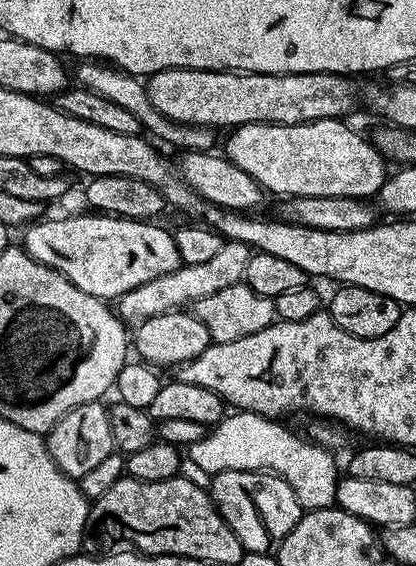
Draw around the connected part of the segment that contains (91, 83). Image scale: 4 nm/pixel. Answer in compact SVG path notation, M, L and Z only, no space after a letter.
M83 60L80 61L78 65L79 67L73 70L74 81L80 86L97 92L97 96L105 96L105 100L113 100L113 104L118 104L121 108L128 109L133 116L137 116L140 127L142 127L152 139L160 138L160 140L155 140L158 140L160 143L168 142L171 146L180 146L180 151L183 152L189 150L206 150L211 152L216 149L216 131L212 129L212 127L192 126L190 124L169 120L169 116L161 116L161 112L157 112L157 108L153 108L153 104L149 100L147 83L142 77L128 74L125 70L93 60Z

